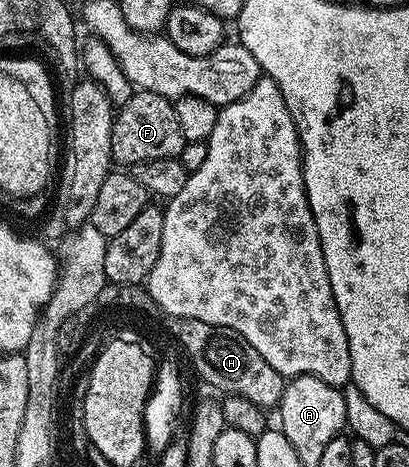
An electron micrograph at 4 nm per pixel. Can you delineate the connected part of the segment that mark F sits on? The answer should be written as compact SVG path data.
M134 91L114 114L112 155L115 166L129 167L136 163L144 163L148 159L178 157L183 144L184 138L171 98L156 95L152 91Z

